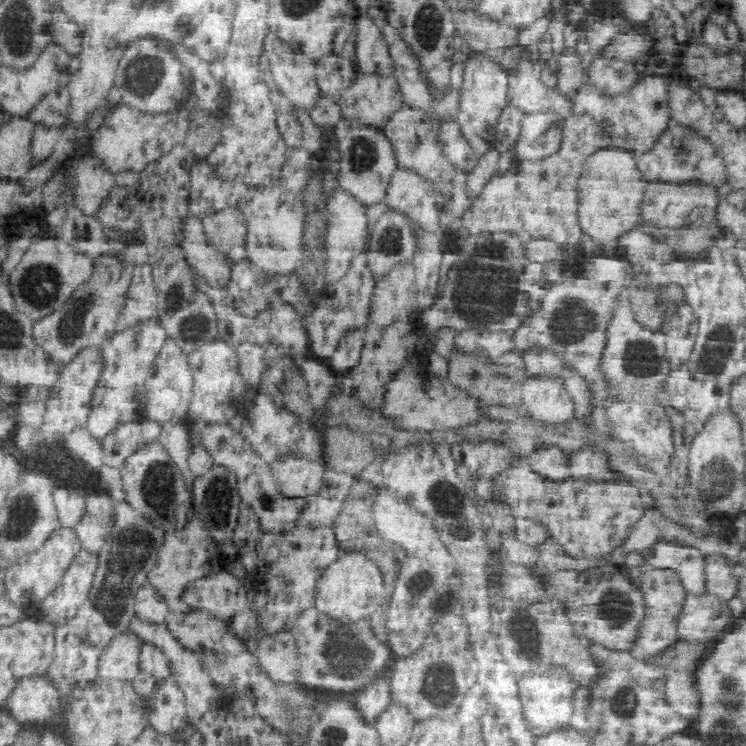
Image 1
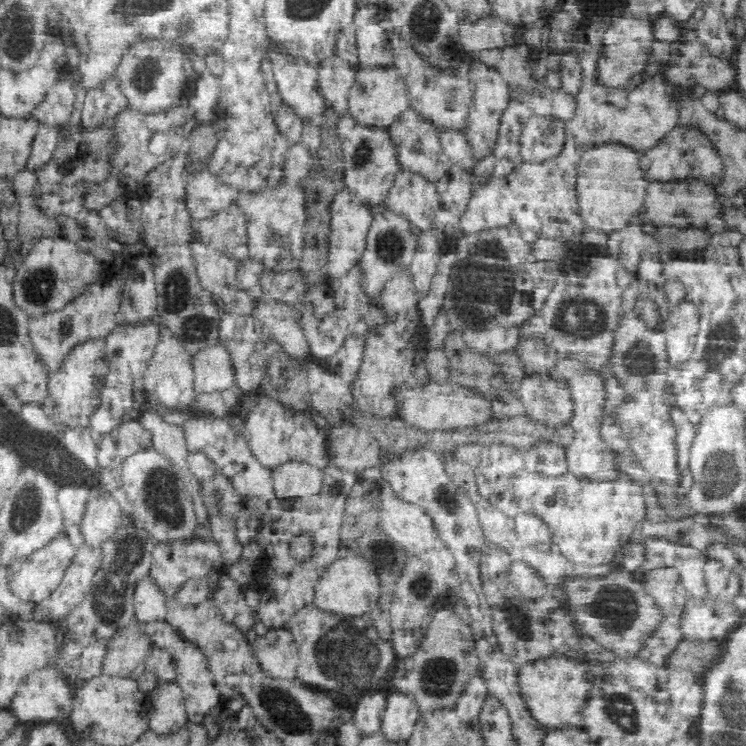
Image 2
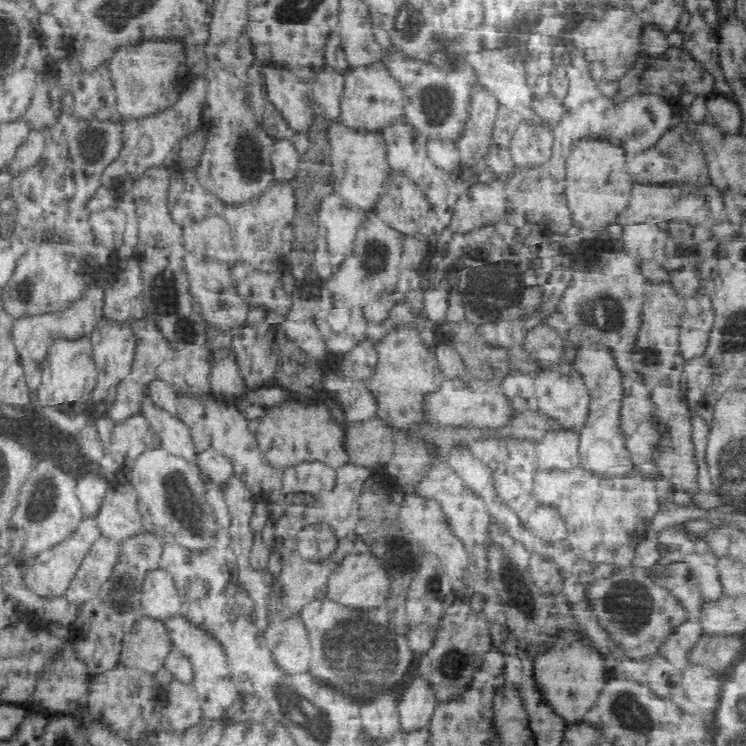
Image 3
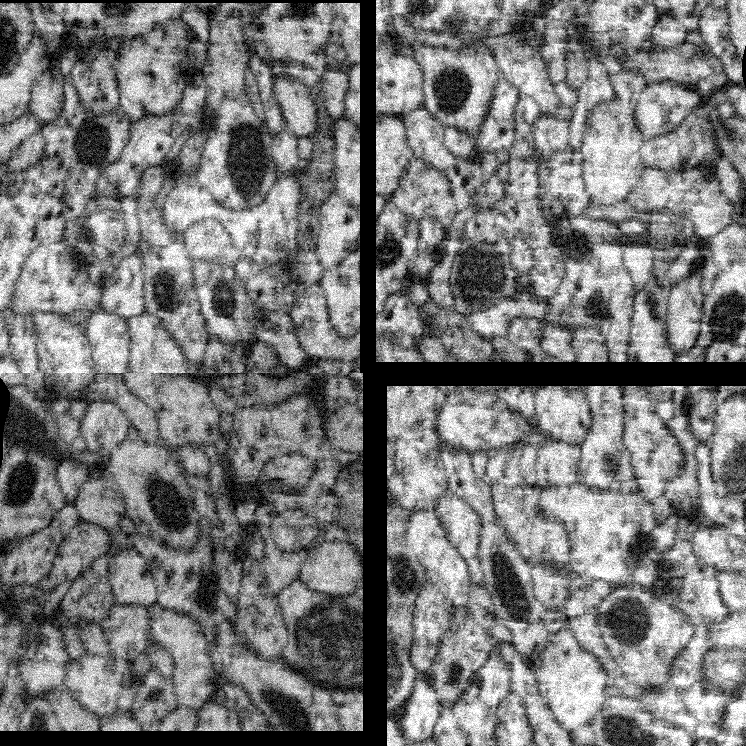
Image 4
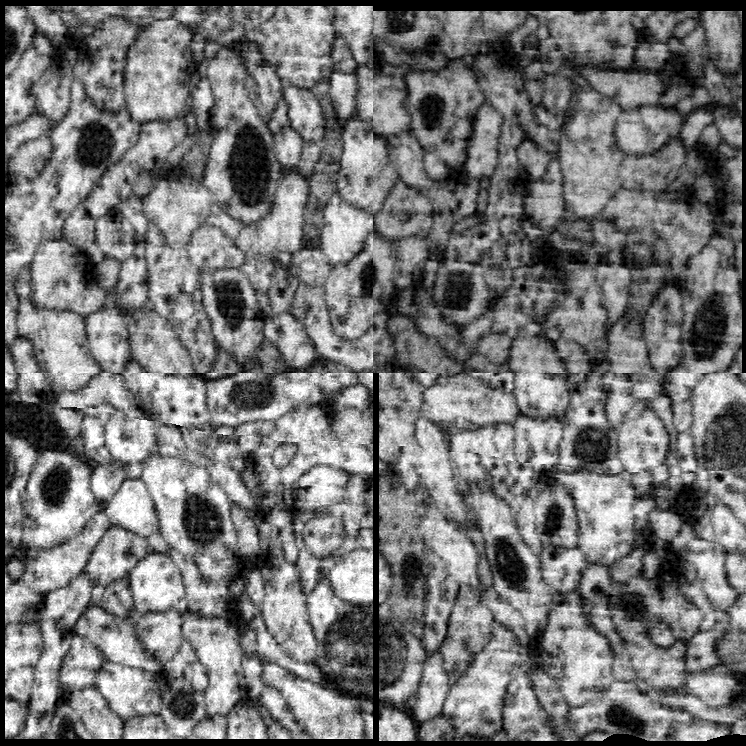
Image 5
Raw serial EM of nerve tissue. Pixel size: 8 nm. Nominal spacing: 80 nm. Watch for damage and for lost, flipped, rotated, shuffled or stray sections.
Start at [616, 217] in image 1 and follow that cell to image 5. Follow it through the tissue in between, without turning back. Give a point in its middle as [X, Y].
[591, 162]

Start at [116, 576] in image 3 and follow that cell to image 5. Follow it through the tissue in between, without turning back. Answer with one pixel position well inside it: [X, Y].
[118, 601]

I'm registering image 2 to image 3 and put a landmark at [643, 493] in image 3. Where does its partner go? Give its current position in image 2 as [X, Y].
[630, 497]

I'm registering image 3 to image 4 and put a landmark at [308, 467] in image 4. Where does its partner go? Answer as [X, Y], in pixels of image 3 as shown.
[332, 479]

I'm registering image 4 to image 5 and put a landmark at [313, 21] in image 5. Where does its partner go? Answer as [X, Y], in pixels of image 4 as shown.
[310, 20]

